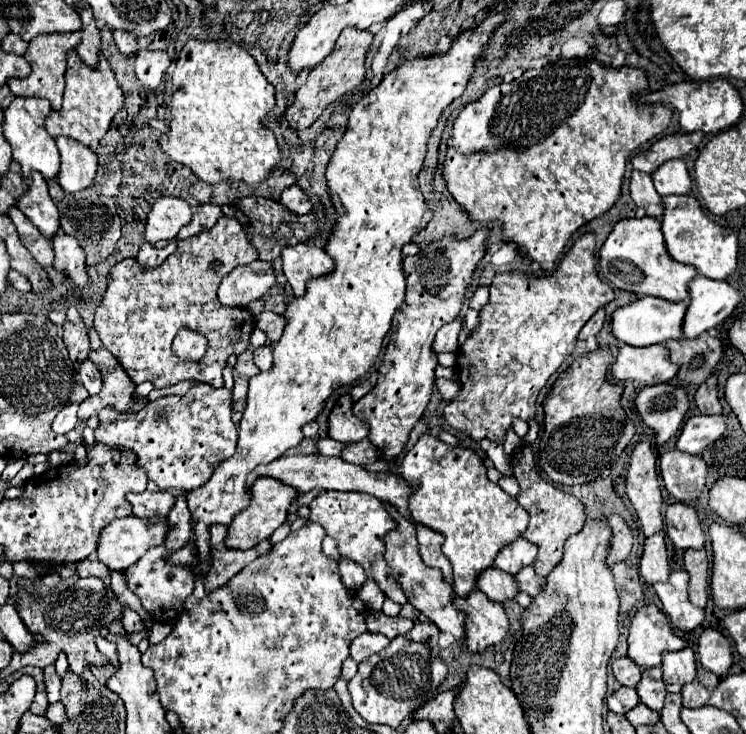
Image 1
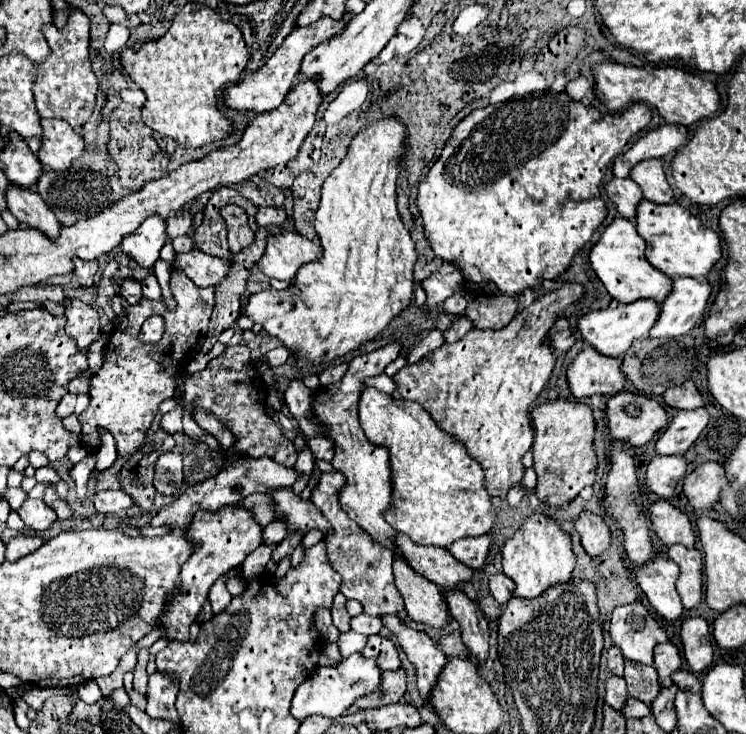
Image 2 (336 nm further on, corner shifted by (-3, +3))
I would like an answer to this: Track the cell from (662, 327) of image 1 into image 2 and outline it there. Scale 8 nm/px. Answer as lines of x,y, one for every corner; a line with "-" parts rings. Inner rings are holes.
638,299
632,303
620,303
620,305
612,305
608,309
600,309
600,311
590,311
586,313
580,321
578,321
578,331
584,337
584,343
596,347
600,353
608,355
608,357
624,357
624,353
628,351
628,345
632,345
632,341
648,337
648,331
652,329
652,325
656,323
656,319
660,317
660,305
652,299

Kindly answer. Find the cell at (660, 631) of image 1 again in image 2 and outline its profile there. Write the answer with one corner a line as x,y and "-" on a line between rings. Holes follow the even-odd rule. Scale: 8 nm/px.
640,601
614,609
610,619
610,637
614,645
622,649
626,659
644,665
652,665
654,647
668,641
664,629

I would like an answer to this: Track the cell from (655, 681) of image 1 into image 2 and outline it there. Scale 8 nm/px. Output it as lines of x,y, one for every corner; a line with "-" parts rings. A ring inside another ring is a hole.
626,661
624,679
628,683
630,697
636,697
636,699
640,699
640,701
644,701
648,705
658,697
660,683
658,683
654,667
640,665
636,661

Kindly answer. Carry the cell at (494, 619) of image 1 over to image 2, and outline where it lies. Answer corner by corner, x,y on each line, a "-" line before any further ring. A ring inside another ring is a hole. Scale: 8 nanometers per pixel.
404,559
394,561
394,581
410,619
436,629
444,629
452,621
440,587
414,571

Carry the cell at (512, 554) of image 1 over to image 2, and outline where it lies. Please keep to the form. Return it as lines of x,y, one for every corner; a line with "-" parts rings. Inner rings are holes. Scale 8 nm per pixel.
482,535
482,537
468,537
462,541
456,541
454,545
448,547
448,551
452,551
452,555
462,561
464,565
472,567
472,569
482,569
488,557
488,549
492,545
492,537
490,535

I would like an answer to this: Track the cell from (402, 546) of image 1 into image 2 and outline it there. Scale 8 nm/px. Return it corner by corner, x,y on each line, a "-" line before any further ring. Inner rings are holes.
392,341
372,353
358,355
350,361
346,375
336,383
328,387
320,387
314,395
314,417
320,423
328,425
328,437
336,443
336,455
332,459
332,465
346,475
346,487
340,491
340,505
348,513
352,521
356,521
374,541
378,541
382,547
390,549
394,559
404,559
402,551
394,543
396,529
388,525
384,519
386,511
392,509
394,493
392,493
392,469
390,469
390,453
382,445
374,445
368,441
368,437
362,433
358,423
358,403
360,393
366,387
368,377
380,375
388,363
392,363
400,355
402,343

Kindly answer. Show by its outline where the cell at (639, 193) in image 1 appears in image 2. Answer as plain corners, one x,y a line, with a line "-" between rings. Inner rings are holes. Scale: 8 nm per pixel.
612,179
606,183
606,193
616,203
616,209
628,221
636,219
636,207
642,199
642,189
632,179

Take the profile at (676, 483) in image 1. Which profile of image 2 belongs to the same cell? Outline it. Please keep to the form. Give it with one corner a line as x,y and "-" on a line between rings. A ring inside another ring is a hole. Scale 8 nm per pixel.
656,455
646,467
646,487
662,499
670,499
676,493
678,483
688,473
688,461
684,457

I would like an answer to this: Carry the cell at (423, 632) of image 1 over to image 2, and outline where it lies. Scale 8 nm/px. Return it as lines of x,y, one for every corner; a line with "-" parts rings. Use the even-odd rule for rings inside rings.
400,667
396,671
384,671
384,685
380,693
362,699
362,709
378,709
390,703
398,703
406,693
406,671

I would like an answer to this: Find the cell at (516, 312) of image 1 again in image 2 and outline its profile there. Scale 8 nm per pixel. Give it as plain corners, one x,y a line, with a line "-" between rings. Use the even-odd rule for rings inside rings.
564,283
560,289
538,297
530,307
520,311
504,329
472,329
458,343
444,343
440,349
426,355
426,359
402,367
392,379
398,383
396,399
408,399
424,407
432,419
450,435
456,435
468,453
484,467
484,485
492,497
504,497
512,483
518,483
524,473
522,455
532,447
534,429
530,421
530,407
542,393
554,371
554,349
548,347
548,333
556,319
586,295
586,289
578,283

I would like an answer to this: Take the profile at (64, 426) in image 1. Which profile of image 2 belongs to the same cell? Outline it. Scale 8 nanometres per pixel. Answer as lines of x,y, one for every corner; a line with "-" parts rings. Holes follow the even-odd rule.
72,393
64,395
62,401
60,401
58,407
56,407
56,415
58,415
60,419
72,415
72,413
74,413
74,405
76,405
76,395
72,395

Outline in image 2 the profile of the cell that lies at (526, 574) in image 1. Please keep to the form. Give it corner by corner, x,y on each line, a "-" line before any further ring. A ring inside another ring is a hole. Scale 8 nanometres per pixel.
504,573
490,577
490,593
500,605
508,603
514,589
516,589
516,583
512,583
510,577
504,577

